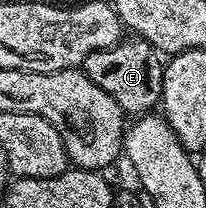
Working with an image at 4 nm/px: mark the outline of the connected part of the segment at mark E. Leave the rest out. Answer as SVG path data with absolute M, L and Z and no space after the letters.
M130 36L127 42L115 41L104 50L92 52L81 64L81 69L93 84L104 88L127 115L142 116L162 101L162 67L164 58L154 46L139 36Z

